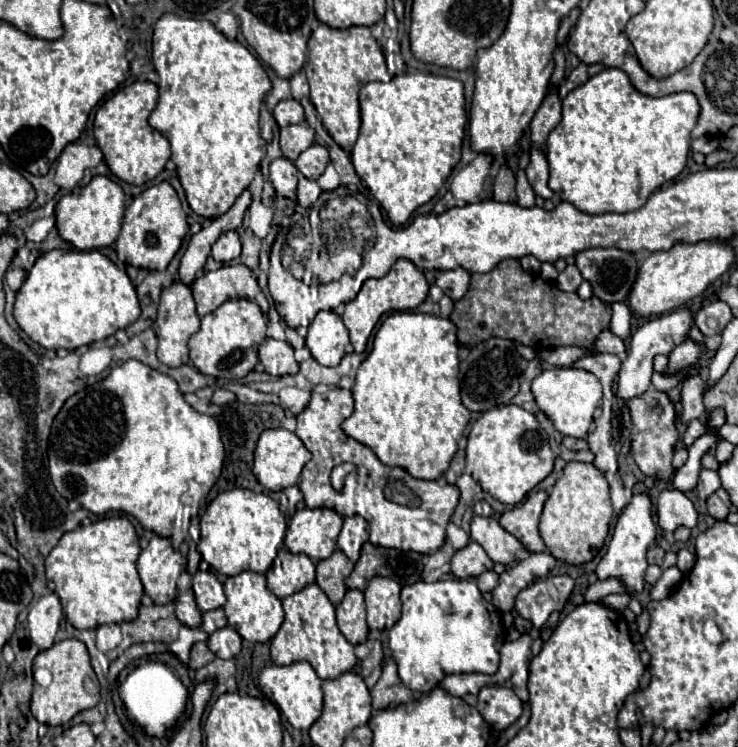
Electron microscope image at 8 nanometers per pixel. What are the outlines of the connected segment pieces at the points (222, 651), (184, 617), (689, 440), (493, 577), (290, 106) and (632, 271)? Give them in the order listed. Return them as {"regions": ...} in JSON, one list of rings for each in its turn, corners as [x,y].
{"regions":[[[[222,627],[208,637],[210,651],[220,659],[232,659],[242,649],[242,637],[232,627]]],[[[192,591],[178,593],[178,597],[176,597],[176,617],[178,617],[178,621],[182,625],[186,625],[190,629],[198,629],[200,627],[202,613],[196,607],[196,601],[194,601]]],[[[700,419],[690,421],[690,425],[688,425],[686,431],[684,431],[684,443],[686,443],[686,445],[692,445],[694,439],[704,433],[704,429],[706,429],[706,427],[704,427],[704,423],[702,423]]],[[[486,571],[486,573],[482,573],[476,581],[478,581],[478,587],[480,587],[482,593],[490,593],[490,591],[498,585],[498,573]]],[[[286,99],[274,107],[274,119],[278,121],[280,127],[292,125],[292,123],[302,123],[304,121],[304,109],[296,99]]],[[[610,247],[610,249],[586,249],[576,255],[576,267],[582,277],[592,285],[592,293],[602,303],[624,303],[636,283],[636,271],[640,263],[634,253]]]]}

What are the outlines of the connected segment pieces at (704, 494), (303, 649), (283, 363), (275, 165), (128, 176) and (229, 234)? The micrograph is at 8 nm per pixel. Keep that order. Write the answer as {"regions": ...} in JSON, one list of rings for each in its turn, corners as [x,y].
{"regions":[[[[702,469],[700,473],[700,481],[698,481],[698,497],[700,499],[708,499],[714,491],[720,489],[720,477],[716,471],[708,471],[708,469]]],[[[310,583],[302,591],[296,591],[282,603],[286,619],[278,629],[278,633],[274,635],[270,647],[270,655],[276,665],[290,665],[292,661],[308,661],[320,679],[336,679],[340,673],[350,671],[358,663],[354,655],[354,645],[344,639],[344,635],[336,625],[334,605],[316,583]]],[[[266,339],[260,345],[260,363],[264,365],[266,373],[274,377],[282,375],[296,375],[298,373],[298,363],[294,359],[294,349],[286,341],[278,339]]],[[[286,157],[274,159],[270,163],[270,183],[274,185],[278,195],[288,197],[288,199],[296,199],[296,185],[298,185],[296,165]]],[[[134,81],[128,87],[118,89],[112,97],[108,97],[94,119],[94,137],[96,145],[104,153],[104,161],[110,171],[126,183],[144,185],[152,181],[170,159],[170,143],[168,139],[148,125],[148,117],[158,103],[158,87],[150,81]]],[[[226,231],[220,239],[212,245],[212,257],[222,263],[230,263],[240,255],[240,239],[236,231]]]]}

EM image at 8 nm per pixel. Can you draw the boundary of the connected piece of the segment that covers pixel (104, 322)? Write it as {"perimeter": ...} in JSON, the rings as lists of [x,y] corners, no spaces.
{"perimeter":[[[52,249],[38,257],[16,293],[14,317],[20,329],[44,349],[74,351],[132,325],[140,317],[140,303],[126,271],[100,251]]]}

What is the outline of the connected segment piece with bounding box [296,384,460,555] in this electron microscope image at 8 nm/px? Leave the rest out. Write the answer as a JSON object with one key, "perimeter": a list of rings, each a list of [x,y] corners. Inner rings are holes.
{"perimeter":[[[322,384],[315,387],[306,409],[296,415],[296,435],[312,453],[310,463],[304,465],[300,475],[300,489],[304,493],[306,507],[330,507],[342,515],[362,515],[370,525],[372,545],[416,551],[422,555],[438,551],[446,541],[446,525],[460,499],[458,487],[452,487],[450,483],[440,485],[438,481],[416,479],[406,469],[380,463],[370,447],[348,437],[340,427],[342,421],[354,411],[352,393],[340,387],[326,393],[322,390]],[[346,461],[354,463],[356,471],[346,477],[344,489],[338,493],[330,485],[330,471]]]}

